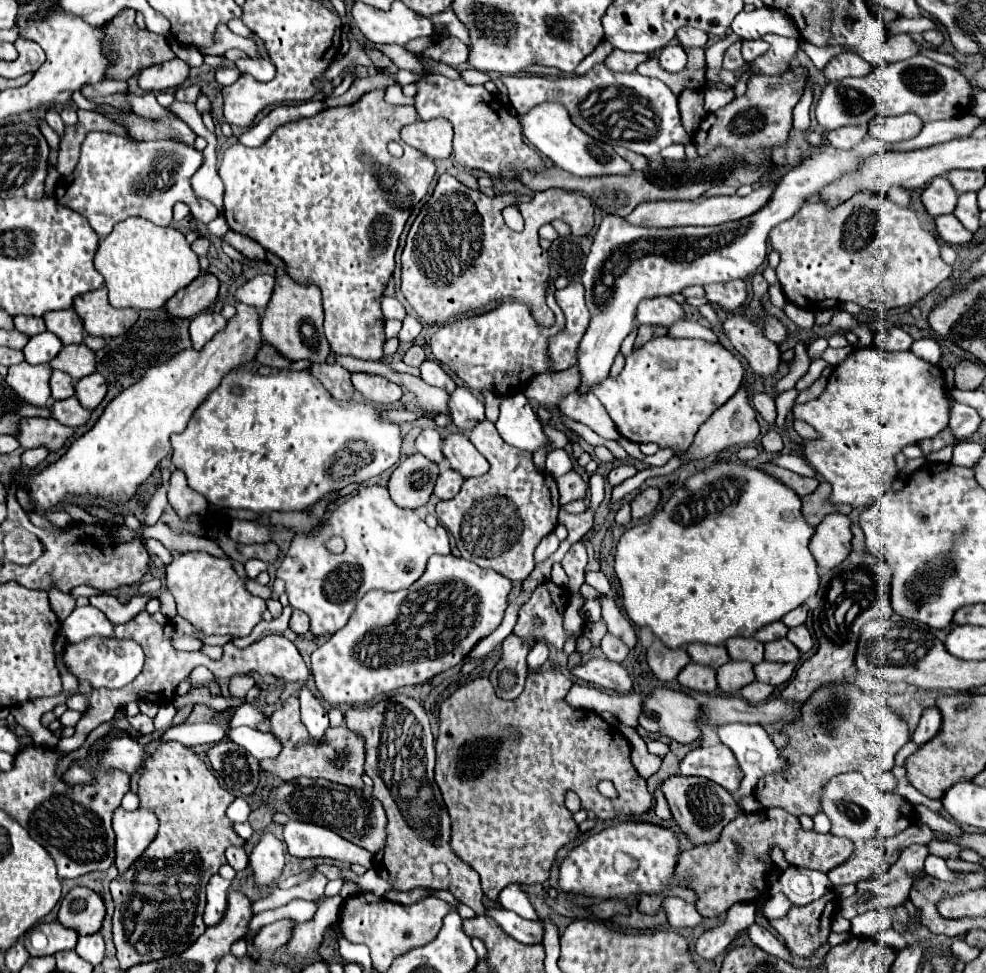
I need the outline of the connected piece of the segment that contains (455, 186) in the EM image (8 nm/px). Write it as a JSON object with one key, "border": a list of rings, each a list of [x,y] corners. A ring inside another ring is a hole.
{"border":[[[441,175],[437,187],[429,201],[421,207],[417,219],[411,225],[407,235],[407,245],[401,255],[401,293],[413,311],[419,315],[421,321],[427,325],[443,325],[453,317],[461,317],[469,311],[481,309],[493,301],[501,299],[515,299],[527,303],[533,309],[533,317],[541,325],[551,325],[555,321],[551,309],[545,305],[545,291],[549,279],[549,257],[539,245],[539,227],[551,223],[553,219],[563,219],[569,223],[575,235],[589,235],[593,229],[593,201],[579,191],[567,189],[547,189],[543,193],[533,195],[529,201],[519,201],[511,193],[487,197],[475,189],[465,187],[451,175]],[[515,205],[521,209],[525,219],[525,229],[521,233],[511,231],[501,215],[501,209]]]}

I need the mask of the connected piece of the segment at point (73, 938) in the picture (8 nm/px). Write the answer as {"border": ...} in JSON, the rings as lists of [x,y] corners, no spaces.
{"border":[[[59,921],[39,923],[25,935],[25,947],[33,957],[45,957],[75,949],[77,939],[79,935],[73,929],[63,927]]]}

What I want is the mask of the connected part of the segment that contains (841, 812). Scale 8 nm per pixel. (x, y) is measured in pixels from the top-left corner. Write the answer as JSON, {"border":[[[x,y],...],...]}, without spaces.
{"border":[[[841,773],[827,781],[821,793],[821,811],[831,821],[831,833],[837,837],[847,837],[853,843],[869,839],[885,839],[899,833],[901,807],[893,793],[881,793],[879,789],[867,785],[861,773]]]}

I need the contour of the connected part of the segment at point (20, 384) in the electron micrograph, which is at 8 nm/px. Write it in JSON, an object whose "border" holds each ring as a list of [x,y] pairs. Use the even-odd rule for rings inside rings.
{"border":[[[21,361],[19,365],[11,365],[7,373],[9,387],[27,403],[45,407],[51,399],[49,379],[51,379],[53,367],[49,363],[43,365],[29,365],[27,361]]]}

